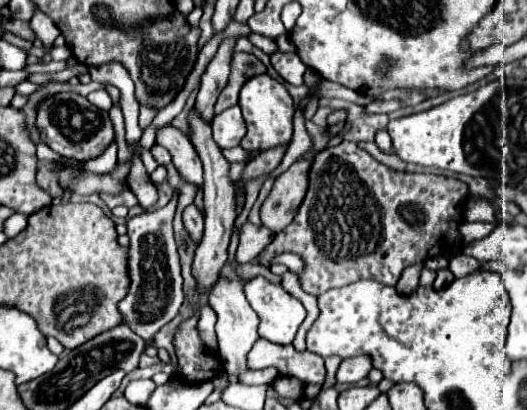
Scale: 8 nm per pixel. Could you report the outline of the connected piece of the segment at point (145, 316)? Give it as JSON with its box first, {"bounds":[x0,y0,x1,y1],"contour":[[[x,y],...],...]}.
{"bounds":[118,200,184,344],"contour":[[[170,200],[164,208],[146,210],[130,218],[130,288],[126,298],[118,302],[118,310],[122,322],[148,344],[154,342],[154,334],[178,314],[184,300],[180,256],[172,232],[174,210],[176,200]]]}

